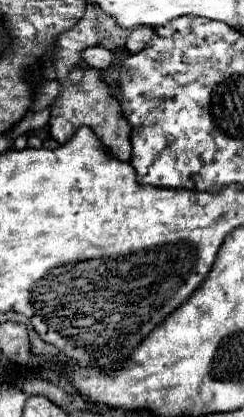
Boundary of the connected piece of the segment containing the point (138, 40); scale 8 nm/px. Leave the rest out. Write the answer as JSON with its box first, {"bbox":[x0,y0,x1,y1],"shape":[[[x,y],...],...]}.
{"bbox":[127,27,153,53],"shape":[[[151,27],[133,29],[133,33],[131,33],[129,39],[127,39],[127,49],[129,49],[129,53],[141,51],[141,49],[147,45],[147,41],[151,39],[151,35],[153,35],[153,29],[151,29]]]}

